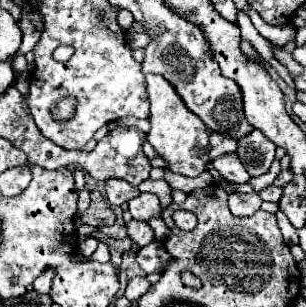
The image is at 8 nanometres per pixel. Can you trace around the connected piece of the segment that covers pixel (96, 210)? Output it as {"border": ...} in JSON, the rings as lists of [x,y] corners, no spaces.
{"border":[[[94,190],[92,196],[90,196],[90,206],[88,210],[82,214],[82,216],[76,216],[74,222],[76,224],[92,224],[96,228],[102,228],[102,226],[112,226],[114,224],[114,212],[110,210],[110,206],[106,204],[104,196]]]}

